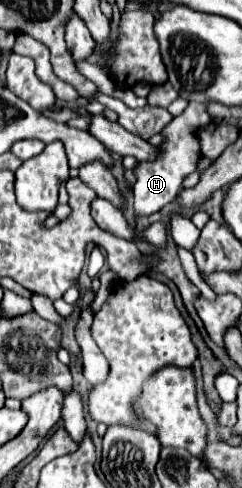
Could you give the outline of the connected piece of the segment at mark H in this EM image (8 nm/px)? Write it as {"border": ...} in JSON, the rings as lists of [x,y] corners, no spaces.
{"border":[[[188,103],[184,113],[174,117],[164,127],[164,131],[162,131],[166,135],[166,141],[162,145],[164,153],[154,163],[144,163],[144,161],[138,163],[138,167],[134,171],[136,173],[136,183],[134,183],[134,217],[136,219],[160,211],[162,207],[172,203],[174,197],[182,191],[182,179],[196,169],[196,161],[200,155],[200,147],[198,147],[198,139],[194,137],[194,131],[208,123],[210,123],[210,117],[206,113],[206,105]]]}

